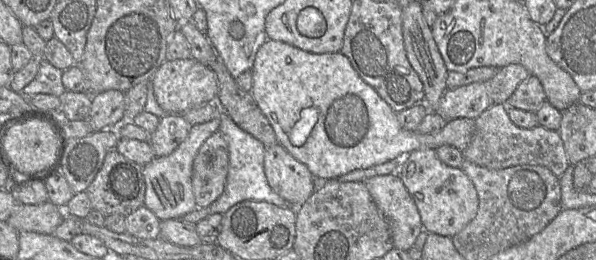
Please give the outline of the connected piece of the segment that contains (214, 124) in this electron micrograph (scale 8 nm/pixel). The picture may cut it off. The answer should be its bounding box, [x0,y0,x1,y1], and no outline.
[143,117,221,220]

